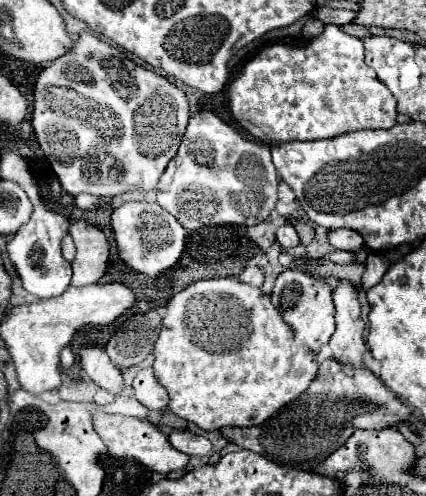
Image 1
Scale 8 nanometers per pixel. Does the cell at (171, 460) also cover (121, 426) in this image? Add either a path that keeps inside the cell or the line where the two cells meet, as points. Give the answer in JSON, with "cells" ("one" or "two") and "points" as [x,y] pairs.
{"cells":"one","points":[[146,456]]}

